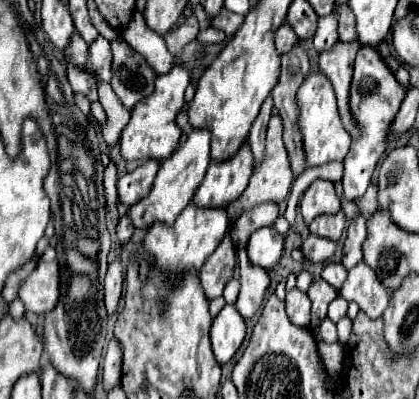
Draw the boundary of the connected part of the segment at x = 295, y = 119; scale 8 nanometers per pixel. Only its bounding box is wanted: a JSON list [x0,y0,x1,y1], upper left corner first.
[271,47,309,177]

